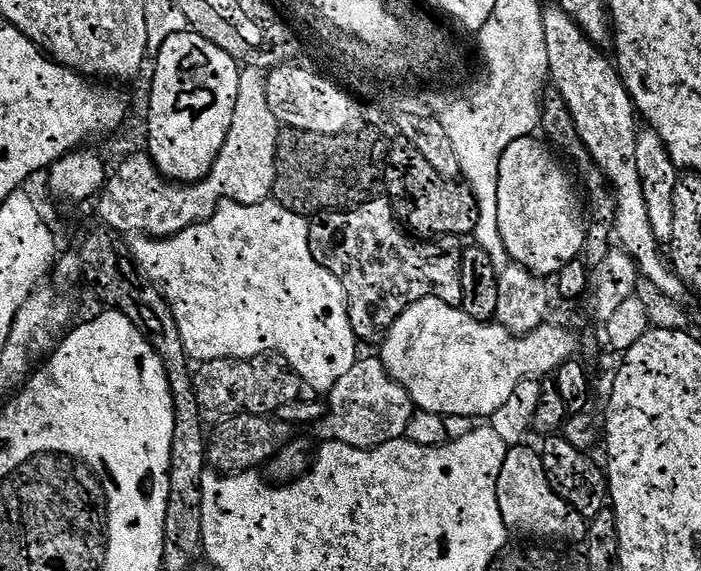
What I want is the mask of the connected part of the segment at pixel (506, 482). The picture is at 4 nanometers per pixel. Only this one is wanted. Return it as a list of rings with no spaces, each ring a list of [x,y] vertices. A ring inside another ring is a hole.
[[[521,442],[509,447],[506,462],[502,462],[502,474],[498,474],[498,510],[502,510],[502,522],[509,533],[516,535],[517,532],[520,535],[517,537],[533,541],[589,539],[585,513],[574,510],[574,506],[554,494],[540,452],[526,445]]]

